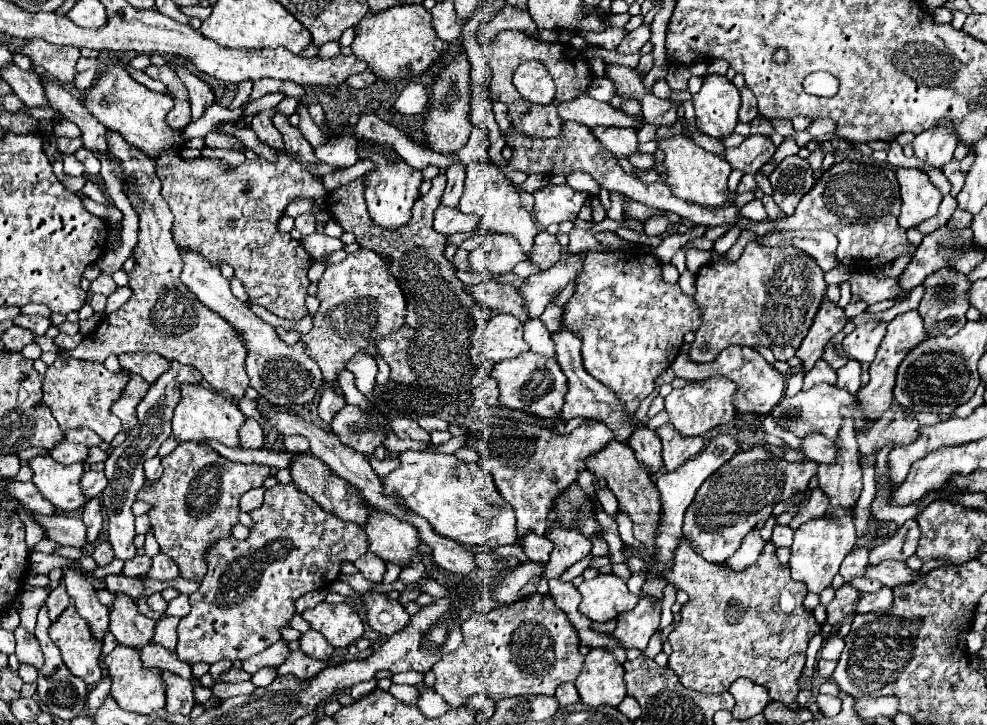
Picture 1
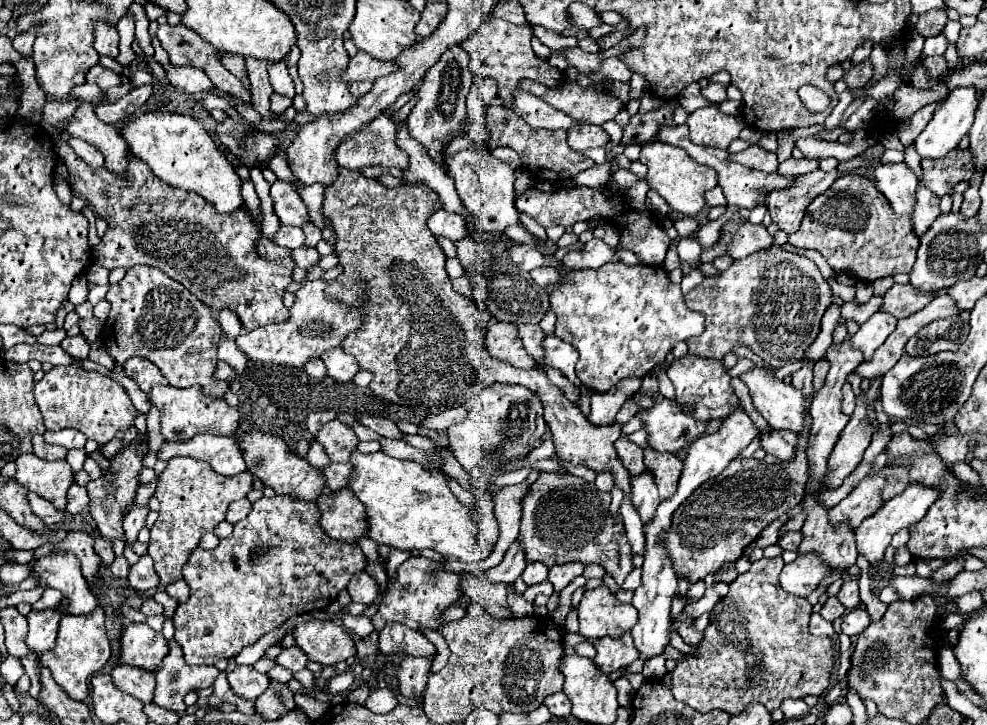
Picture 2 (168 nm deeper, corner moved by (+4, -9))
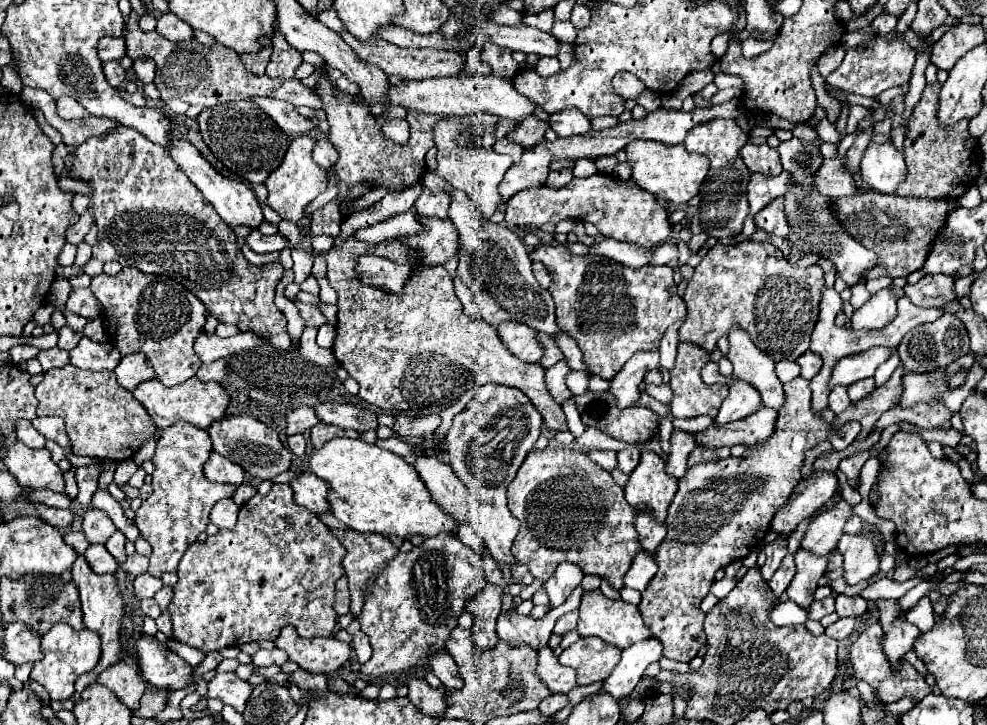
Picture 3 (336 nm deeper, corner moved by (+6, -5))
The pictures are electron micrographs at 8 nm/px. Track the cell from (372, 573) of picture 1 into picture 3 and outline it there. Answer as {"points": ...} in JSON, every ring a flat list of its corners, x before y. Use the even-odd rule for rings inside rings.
{"points":[[342,576,336,582,336,602,334,602,334,610,338,612,338,616,346,614,350,610,350,592,348,592,348,580,346,576]]}

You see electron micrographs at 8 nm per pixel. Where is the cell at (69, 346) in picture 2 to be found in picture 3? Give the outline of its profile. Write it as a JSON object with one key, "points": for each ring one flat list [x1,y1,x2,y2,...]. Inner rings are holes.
{"points":[[62,328,60,330,60,340,58,340,58,348,62,348,62,350,72,350,76,344,78,344,78,340,80,340,80,334,76,334,76,332,72,332,70,328]]}

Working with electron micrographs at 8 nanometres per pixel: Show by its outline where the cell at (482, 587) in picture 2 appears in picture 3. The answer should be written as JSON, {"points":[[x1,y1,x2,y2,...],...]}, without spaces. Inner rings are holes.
{"points":[[576,586,574,592,568,596,568,600,562,606,552,608,540,620,534,620,530,616,520,616,516,610,502,612,496,632,502,640,508,640,508,644,532,644,532,648,538,650,538,648,548,644,548,638,552,634,556,620,562,614,578,608,580,596,582,596,582,586]]}

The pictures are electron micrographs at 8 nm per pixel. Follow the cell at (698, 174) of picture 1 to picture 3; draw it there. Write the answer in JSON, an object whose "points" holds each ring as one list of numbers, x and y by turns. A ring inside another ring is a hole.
{"points":[[640,140,626,146,628,164,632,166,634,182,654,194,656,198,666,198,672,204,686,204,690,202,704,182,708,174,708,160,700,154,690,154,682,144,668,146,654,140]]}

